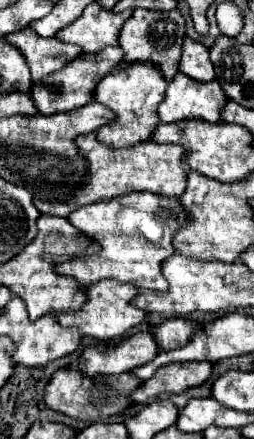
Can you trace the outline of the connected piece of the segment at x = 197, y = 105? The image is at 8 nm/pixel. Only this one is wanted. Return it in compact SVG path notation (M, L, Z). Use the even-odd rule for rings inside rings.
M178 73L176 79L168 83L166 97L158 107L160 119L164 123L182 121L182 119L204 119L204 121L220 121L222 107L228 97L224 95L218 81L198 83Z

